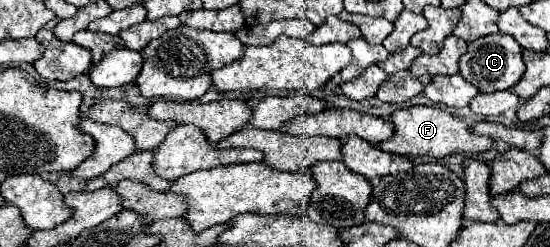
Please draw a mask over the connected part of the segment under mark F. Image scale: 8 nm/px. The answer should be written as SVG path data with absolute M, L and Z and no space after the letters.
M410 106L404 110L396 110L392 114L394 122L394 136L380 144L382 150L404 154L404 156L428 156L428 158L444 158L450 154L466 154L466 156L478 156L492 150L494 140L486 136L474 134L468 124L450 112L438 108L438 106Z

